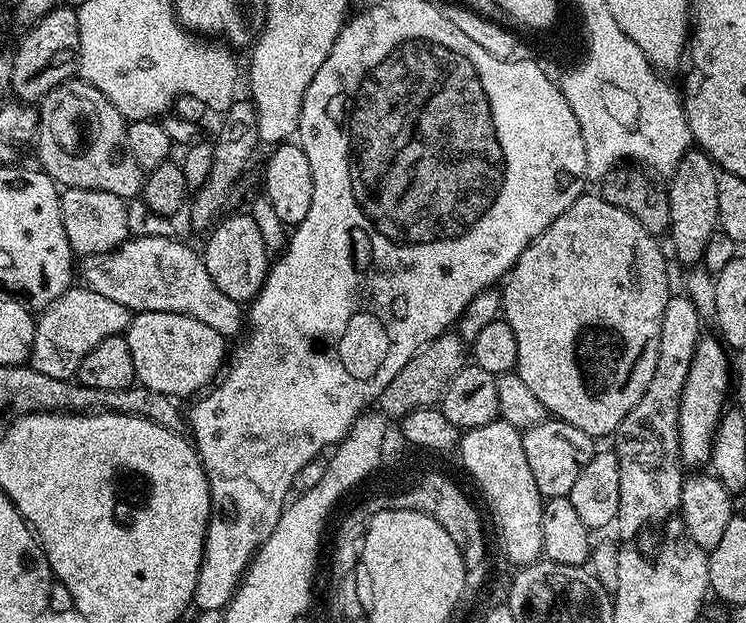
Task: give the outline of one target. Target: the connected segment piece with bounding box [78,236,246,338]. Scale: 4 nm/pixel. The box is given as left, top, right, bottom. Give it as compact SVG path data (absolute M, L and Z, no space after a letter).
M132 236L112 252L83 257L78 264L79 279L80 276L84 279L81 280L83 287L98 294L106 294L106 298L114 298L114 302L122 302L133 314L137 312L186 314L190 318L198 318L198 322L206 322L206 326L218 330L218 334L226 338L236 335L239 337L246 328L246 312L241 301L222 294L222 290L214 286L210 270L206 270L203 255L197 249L195 252L190 245L176 239L172 236Z

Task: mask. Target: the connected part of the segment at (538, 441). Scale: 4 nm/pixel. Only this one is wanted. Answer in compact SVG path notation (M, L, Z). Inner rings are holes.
M545 418L541 424L535 424L522 432L522 450L526 450L526 462L530 465L530 474L534 474L534 486L538 486L541 496L553 500L559 496L568 496L578 474L586 467L586 462L598 451L598 444L591 436L587 436L578 426L570 426L570 422Z

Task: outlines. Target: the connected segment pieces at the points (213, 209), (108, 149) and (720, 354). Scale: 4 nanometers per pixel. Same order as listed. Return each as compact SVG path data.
M238 98L222 114L221 120L224 121L221 122L220 129L216 132L216 140L214 139L212 144L214 166L210 166L210 178L206 178L206 182L201 188L195 189L194 195L186 208L186 216L192 219L192 224L196 228L205 227L204 229L207 229L213 223L212 218L219 212L220 207L224 204L224 199L228 196L228 191L231 190L236 179L247 166L248 159L251 158L256 144L261 143L258 134L256 107L252 104L251 99Z
M73 78L65 80L54 90L50 90L44 99L39 101L40 124L36 128L34 146L39 167L51 180L64 188L85 188L86 190L102 190L106 194L120 196L127 202L139 197L144 190L145 171L134 162L134 154L126 146L126 130L128 124L116 107L94 86L85 80Z
M708 334L701 335L700 341L696 344L694 358L690 362L690 372L686 374L686 382L684 383L684 389L682 390L682 402L680 403L680 409L678 410L678 446L680 447L680 463L687 467L689 464L689 466L692 467L689 469L692 470L699 469L696 468L699 464L701 464L701 466L707 465L710 454L712 453L712 439L716 436L716 424L720 421L721 414L726 410L724 399L726 399L727 396L730 396L730 352L715 335L712 336L708 336Z

